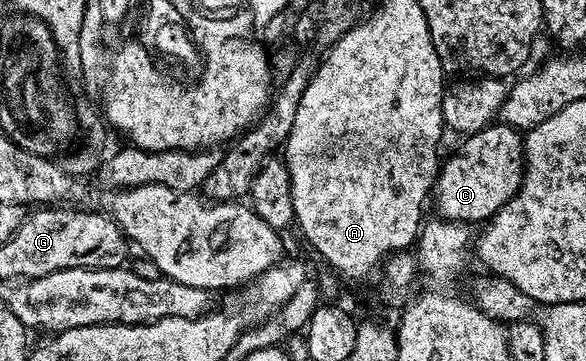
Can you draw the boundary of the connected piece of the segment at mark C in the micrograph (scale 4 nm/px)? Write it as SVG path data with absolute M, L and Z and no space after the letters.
M492 123L477 131L469 134L456 153L449 158L446 157L439 166L437 176L433 182L432 203L436 205L435 213L441 220L458 221L461 223L479 223L489 220L493 214L501 209L514 194L520 189L523 177L522 154L523 138L521 134L503 123Z

